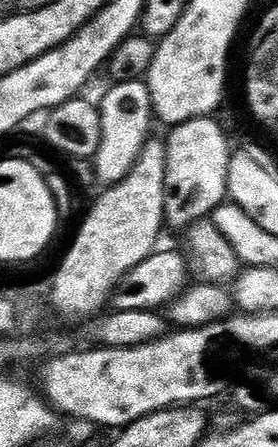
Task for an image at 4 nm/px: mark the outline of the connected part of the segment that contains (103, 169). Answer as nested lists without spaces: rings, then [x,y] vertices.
[[[133,77],[127,82],[117,82],[104,95],[104,100],[99,100],[100,120],[102,121],[102,141],[98,145],[94,156],[96,175],[104,185],[120,183],[136,167],[140,154],[150,138],[154,112],[152,98],[148,92],[147,82]]]

